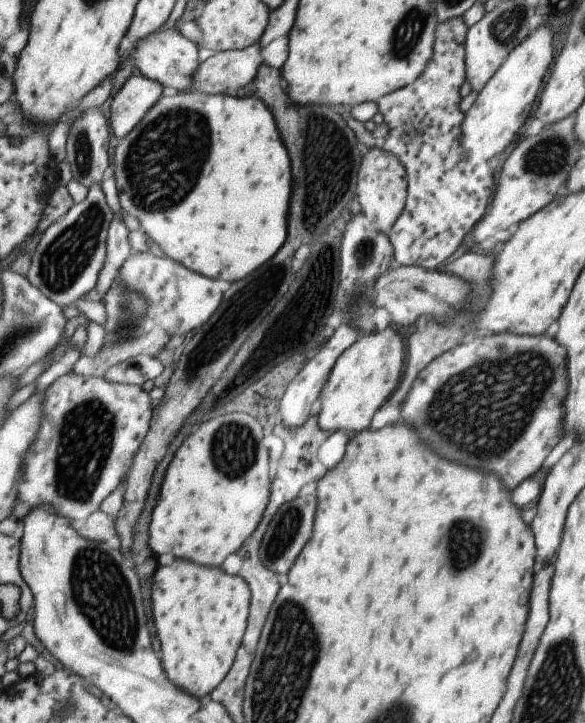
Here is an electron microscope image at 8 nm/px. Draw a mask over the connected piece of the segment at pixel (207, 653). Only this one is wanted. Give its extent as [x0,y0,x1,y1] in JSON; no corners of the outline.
[151,558,252,699]

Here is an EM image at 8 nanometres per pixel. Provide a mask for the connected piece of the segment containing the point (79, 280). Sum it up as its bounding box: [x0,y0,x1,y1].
[28,185,113,306]

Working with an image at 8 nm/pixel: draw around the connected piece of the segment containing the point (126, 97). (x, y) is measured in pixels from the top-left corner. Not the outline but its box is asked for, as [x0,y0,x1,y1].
[109,74,169,139]

